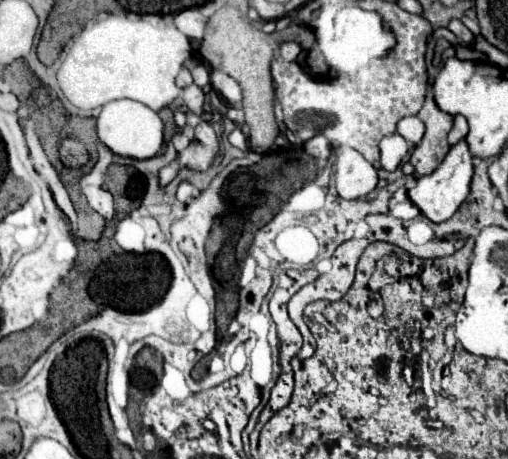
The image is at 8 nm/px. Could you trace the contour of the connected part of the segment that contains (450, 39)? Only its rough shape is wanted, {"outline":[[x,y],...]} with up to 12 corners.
{"outline":[[448,27],[428,39],[428,84],[456,55],[458,37]]}

